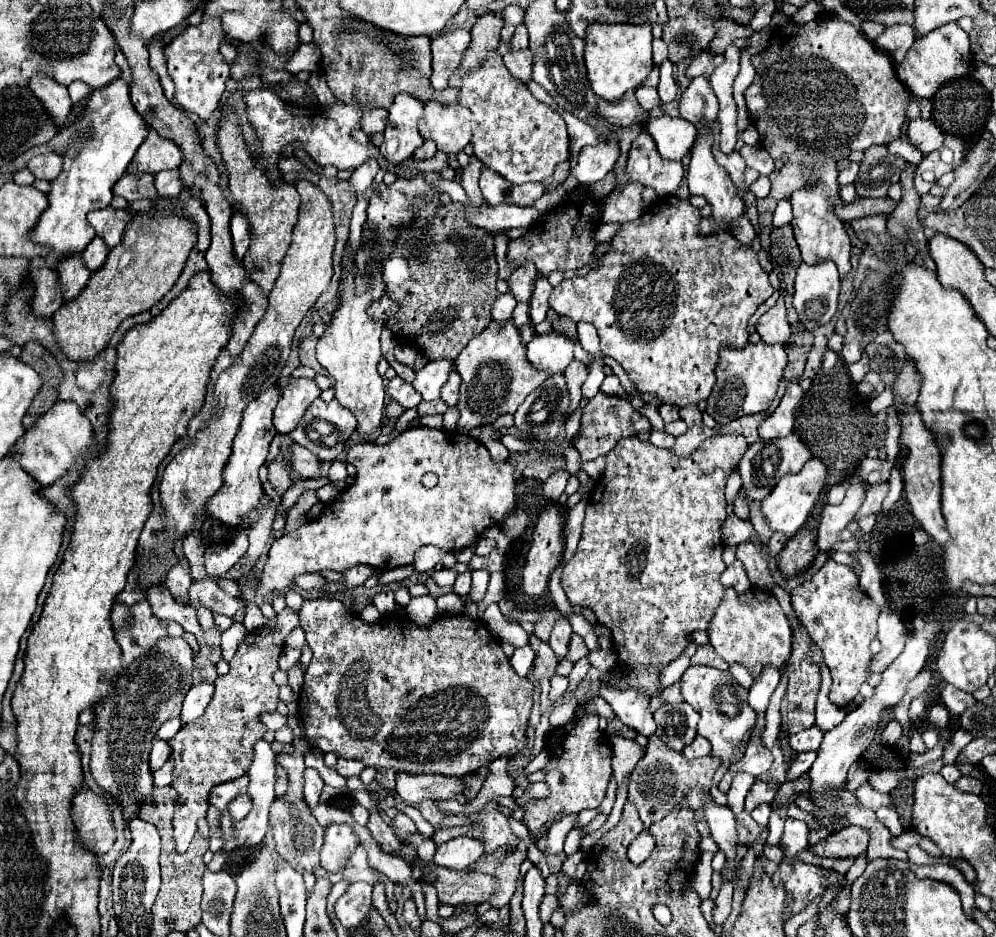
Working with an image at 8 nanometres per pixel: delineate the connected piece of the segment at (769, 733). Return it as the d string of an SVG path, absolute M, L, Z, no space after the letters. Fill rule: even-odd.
M784 679L780 681L780 685L776 687L776 693L772 695L770 699L770 705L766 709L766 727L764 727L764 733L762 733L762 741L764 741L764 747L766 749L772 749L778 733L780 733L780 701L786 693L786 683Z

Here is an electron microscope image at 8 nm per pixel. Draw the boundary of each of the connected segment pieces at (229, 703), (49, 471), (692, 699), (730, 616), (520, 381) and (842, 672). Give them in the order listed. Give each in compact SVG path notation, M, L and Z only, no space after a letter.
M284 609L278 615L278 633L274 635L260 635L260 633L248 633L246 639L240 643L234 659L230 661L230 671L224 677L216 679L216 691L214 697L210 701L210 705L206 707L206 713L196 719L194 723L188 723L182 727L182 731L178 731L178 735L174 735L174 739L170 741L172 747L172 755L174 755L174 781L172 787L178 789L178 803L176 803L176 813L174 813L174 839L176 839L176 849L178 853L184 853L196 833L196 821L200 817L206 817L206 809L208 809L208 793L214 785L224 783L224 781L232 781L242 777L254 757L254 743L260 741L266 733L266 725L262 723L262 715L264 713L274 713L276 711L276 703L278 699L278 685L272 681L274 671L278 669L278 657L282 653L282 645L286 635L298 627L298 615L292 613L290 609Z
M58 401L48 413L44 413L34 429L26 431L26 437L20 437L14 445L14 451L22 455L22 467L40 483L52 485L56 479L66 475L76 463L84 461L86 455L94 449L94 429L88 417L84 417L74 401Z
M688 667L686 675L680 679L682 685L682 695L684 701L694 707L694 711L700 713L700 723L698 723L698 735L710 741L712 745L712 755L722 759L722 763L736 763L742 753L742 743L746 741L746 735L752 731L756 723L756 713L750 709L746 695L748 689L740 687L730 673L714 669L714 667Z
M728 587L710 621L710 631L706 633L710 645L726 663L744 665L754 679L762 673L764 667L780 669L790 657L792 629L778 599L770 591L752 587L746 593L736 593Z
M512 319L506 323L492 321L480 335L472 337L466 349L456 359L456 371L462 377L458 401L458 431L468 433L472 427L488 425L504 413L516 413L518 405L530 391L540 387L549 376L534 369L526 359L526 345L520 339L520 329Z
M834 561L824 563L810 581L792 589L792 607L806 625L812 641L822 649L824 663L832 673L834 685L830 689L830 701L838 707L846 707L868 679L870 643L876 639L878 607L860 591L854 571Z

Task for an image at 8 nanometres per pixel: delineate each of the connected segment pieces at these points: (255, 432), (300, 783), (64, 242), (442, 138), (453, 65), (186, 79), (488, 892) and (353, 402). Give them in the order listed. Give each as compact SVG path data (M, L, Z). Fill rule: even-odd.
M278 385L270 387L258 399L254 399L244 411L240 431L234 437L234 447L232 447L230 461L226 463L226 469L224 469L224 485L222 485L222 489L218 493L214 493L210 503L206 503L208 515L212 515L224 527L236 529L236 527L244 525L250 511L254 511L258 507L260 497L264 495L262 481L258 477L258 469L266 461L270 441L276 435L276 429L272 425L272 411L274 411L280 395L282 395L282 391L280 391Z
M288 717L288 727L292 729L294 733L294 751L292 753L284 753L280 751L276 761L286 767L288 771L288 791L282 795L282 797L276 797L272 807L270 807L270 825L274 827L272 835L274 835L274 841L276 841L276 849L278 853L298 871L298 873L312 873L314 867L320 865L318 861L318 853L320 853L320 847L322 847L322 839L324 839L324 827L314 819L314 815L310 813L310 807L306 805L304 801L304 795L302 795L302 789L304 789L304 755L306 751L310 749L306 745L306 735L302 733L302 723L298 717Z
M116 79L88 97L82 121L78 123L78 135L72 137L72 143L64 153L64 169L54 179L52 191L48 193L50 205L32 231L32 239L36 243L52 249L46 257L52 267L56 267L66 253L82 253L94 239L96 233L86 221L86 215L92 209L110 205L114 183L126 173L128 163L144 139L146 125L130 101L126 81Z
M428 101L420 119L420 135L438 145L442 153L460 153L472 139L472 113L462 105Z
M456 29L432 39L432 87L446 89L448 77L460 67L462 55L470 45L470 33Z
M204 17L200 21L200 25L190 25L186 31L182 31L164 49L164 55L166 55L166 61L168 61L168 75L172 77L172 81L176 85L176 93L174 93L176 101L180 103L180 107L184 111L196 113L204 121L216 111L218 101L226 91L226 79L230 75L230 67L228 67L228 63L224 61L224 57L218 51L216 33L214 35L204 35L206 27L216 29L216 25L222 25L218 21L218 17ZM198 31L200 31L200 35L198 35Z
M420 859L412 861L418 863L424 873L432 871L438 875L438 881L434 883L438 891L440 903L468 903L468 905L478 905L478 903L490 903L496 895L496 879L492 875L484 873L468 873L468 871L450 871L438 865L426 865Z
M352 267L352 273L344 281L344 291L342 291L342 305L334 313L332 321L326 325L324 337L318 341L316 357L320 365L332 375L334 379L334 391L336 399L340 405L350 409L358 421L357 430L362 435L372 435L380 429L382 419L384 419L384 383L382 377L376 371L378 361L382 359L380 351L380 333L384 325L380 321L370 319L368 307L374 299L380 299L384 295L384 283L382 275L378 269L372 269L372 287L370 291L356 295L354 293L354 277L356 277L356 267Z

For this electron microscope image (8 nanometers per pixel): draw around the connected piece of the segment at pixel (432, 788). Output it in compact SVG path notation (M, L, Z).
M396 773L394 791L402 797L402 801L416 805L420 801L440 801L452 799L458 793L466 793L466 785L458 777L442 777L442 775L408 775Z

